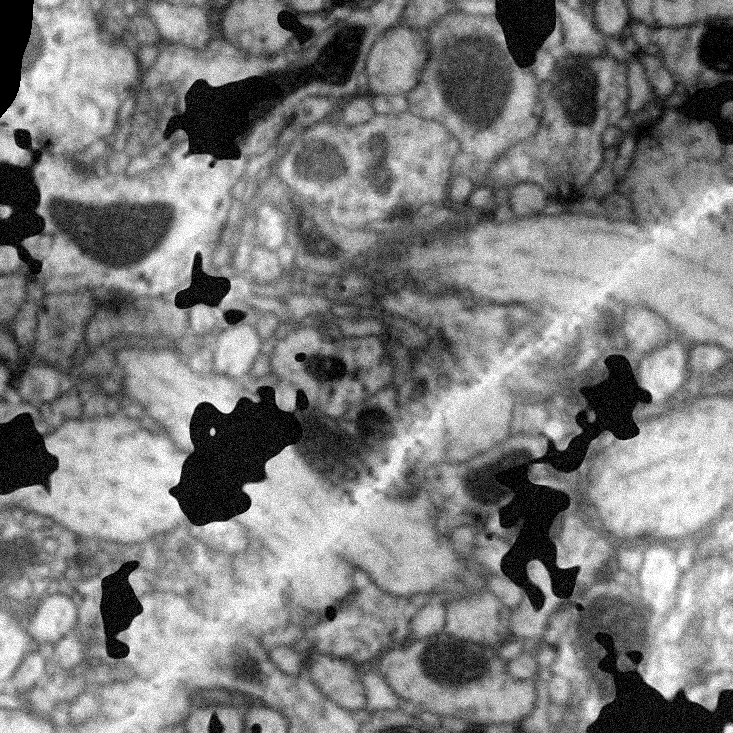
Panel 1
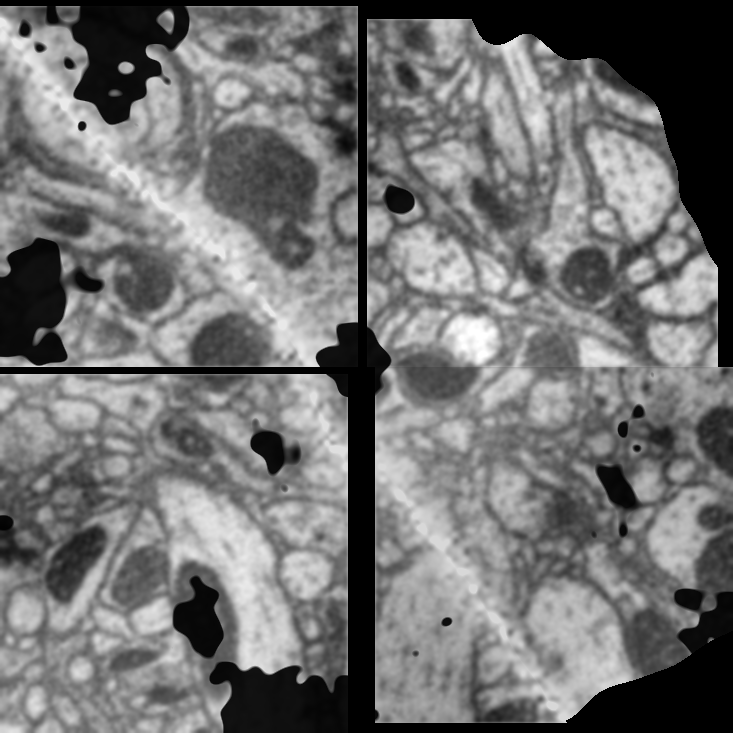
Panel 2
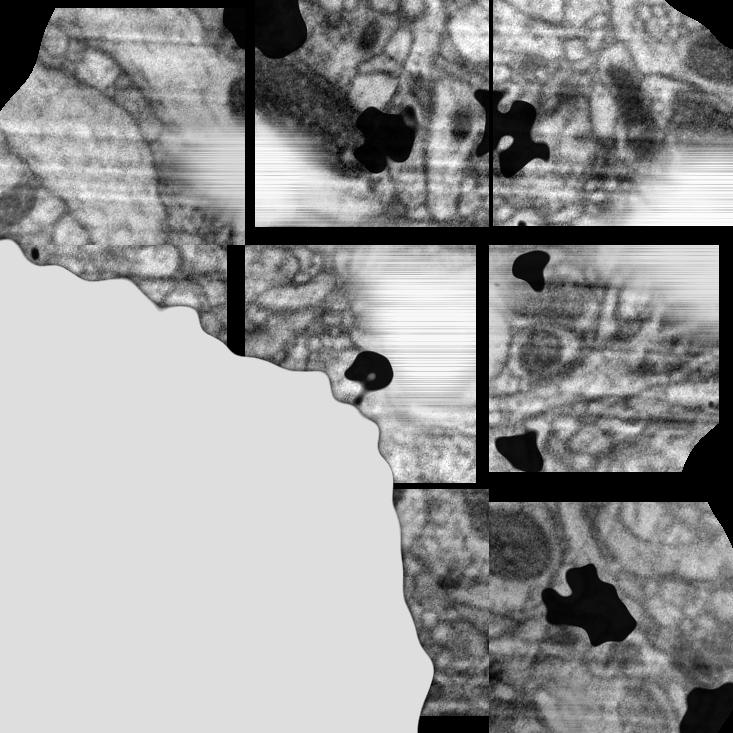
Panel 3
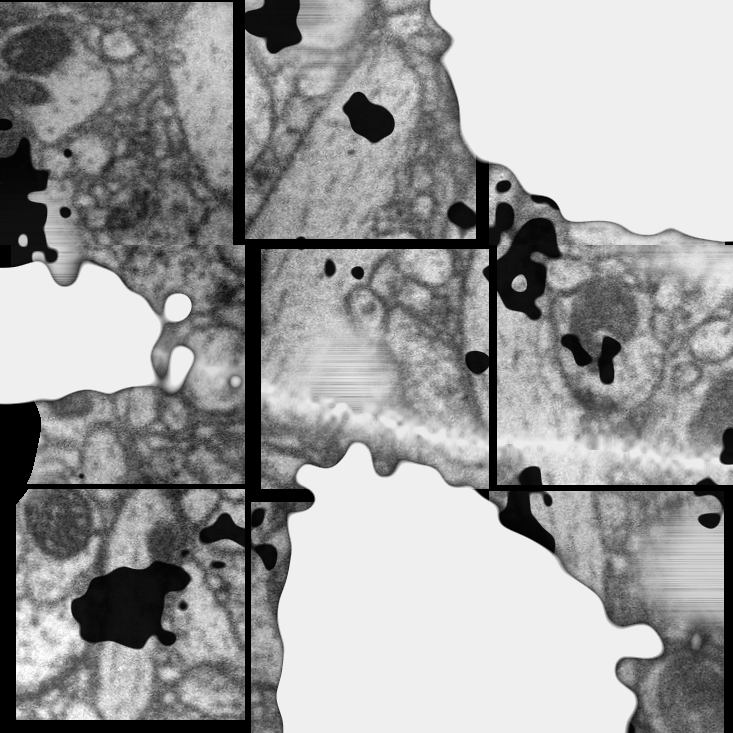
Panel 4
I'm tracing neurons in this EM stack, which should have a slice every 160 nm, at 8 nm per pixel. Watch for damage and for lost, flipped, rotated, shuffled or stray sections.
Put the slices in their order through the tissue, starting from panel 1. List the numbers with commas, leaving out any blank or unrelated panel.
1, 4, 2, 3

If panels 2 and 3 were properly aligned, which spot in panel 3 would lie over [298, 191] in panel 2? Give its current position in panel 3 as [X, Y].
[463, 517]

